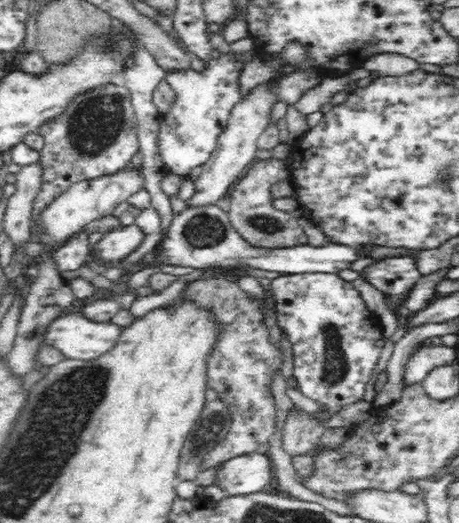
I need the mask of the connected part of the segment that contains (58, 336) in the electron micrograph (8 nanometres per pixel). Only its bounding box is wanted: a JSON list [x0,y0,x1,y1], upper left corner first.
[44,311,125,362]

